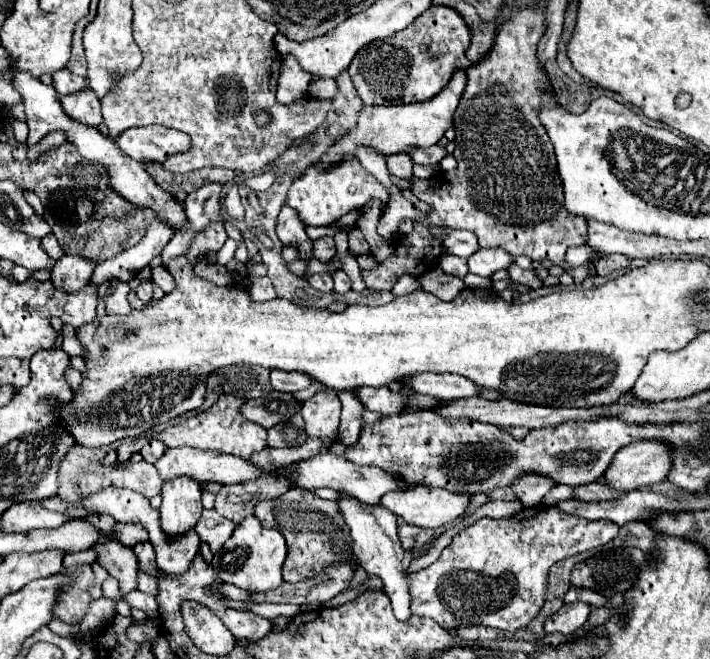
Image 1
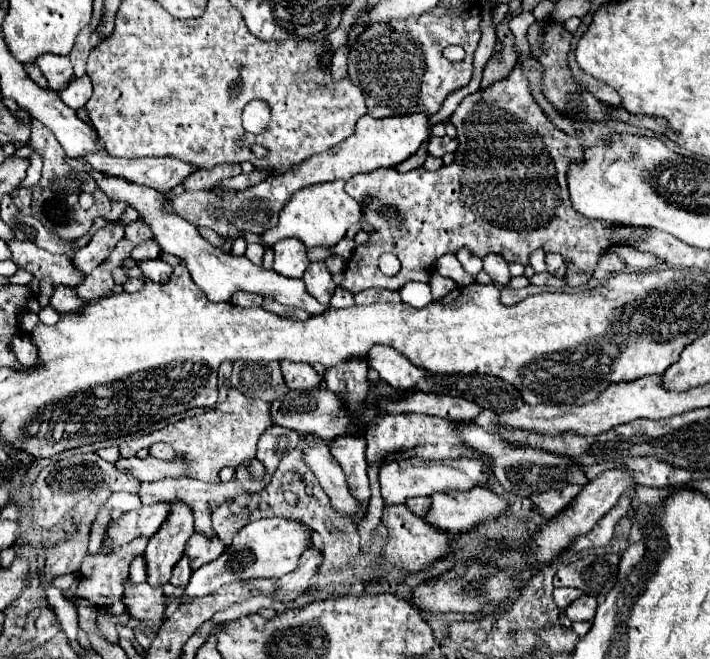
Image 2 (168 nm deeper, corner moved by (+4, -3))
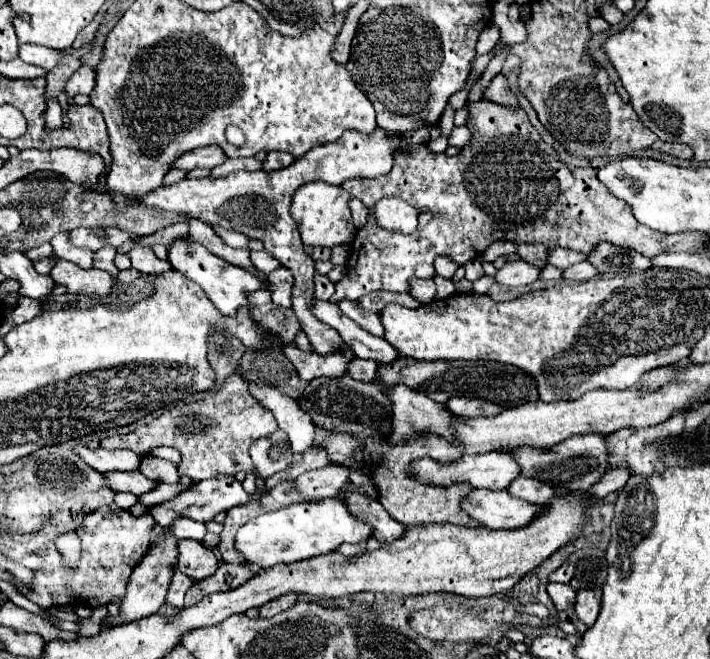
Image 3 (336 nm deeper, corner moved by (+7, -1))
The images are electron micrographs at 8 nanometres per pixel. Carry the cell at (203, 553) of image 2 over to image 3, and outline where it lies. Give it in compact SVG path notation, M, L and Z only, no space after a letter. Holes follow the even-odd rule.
M181 539L179 541L179 563L177 569L181 569L185 575L193 579L205 579L215 573L217 569L217 557L215 553L205 547L199 541L193 539Z

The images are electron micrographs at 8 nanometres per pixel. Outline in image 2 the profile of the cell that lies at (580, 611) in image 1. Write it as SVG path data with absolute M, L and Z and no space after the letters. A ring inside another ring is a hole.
M582 595L564 613L570 617L570 621L592 621L594 613L596 613L596 607L598 607L596 597Z

